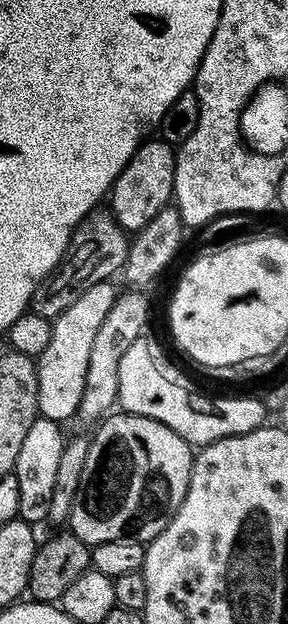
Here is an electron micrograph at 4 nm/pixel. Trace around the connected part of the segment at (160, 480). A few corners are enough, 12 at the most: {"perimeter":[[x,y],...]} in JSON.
{"perimeter":[[154,418],[91,433],[68,514],[88,547],[158,538],[193,445]]}

